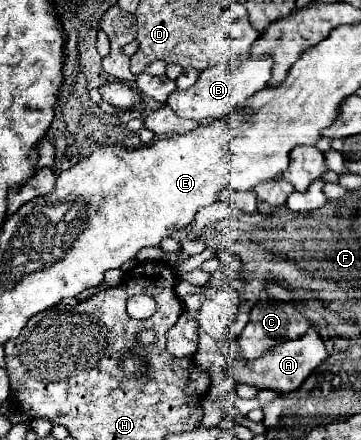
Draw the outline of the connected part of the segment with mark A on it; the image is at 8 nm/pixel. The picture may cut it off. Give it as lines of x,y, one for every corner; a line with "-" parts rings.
311,327
303,337
281,343
255,361
231,357
229,359
229,375
237,385
247,383
247,385
263,387
263,389
267,387
267,389
277,389
281,393
291,393
291,391
297,391
301,387
301,383
313,373
313,369
319,367
327,357
329,357
329,353
327,353
327,347
325,347
321,335

